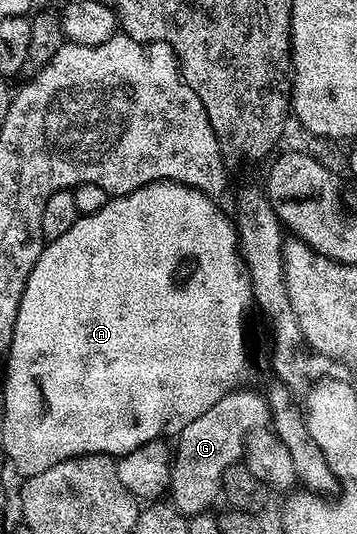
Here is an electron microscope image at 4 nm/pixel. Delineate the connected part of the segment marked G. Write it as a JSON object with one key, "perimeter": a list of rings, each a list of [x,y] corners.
{"perimeter":[[[245,386],[219,398],[211,410],[199,414],[195,422],[187,422],[187,426],[183,426],[183,430],[177,433],[171,503],[182,516],[192,518],[200,512],[209,512],[212,504],[219,500],[226,470],[245,455],[246,438],[254,428],[263,428],[270,423],[268,411],[257,412],[257,408],[264,409],[266,404],[266,397],[262,393],[260,396]]]}

